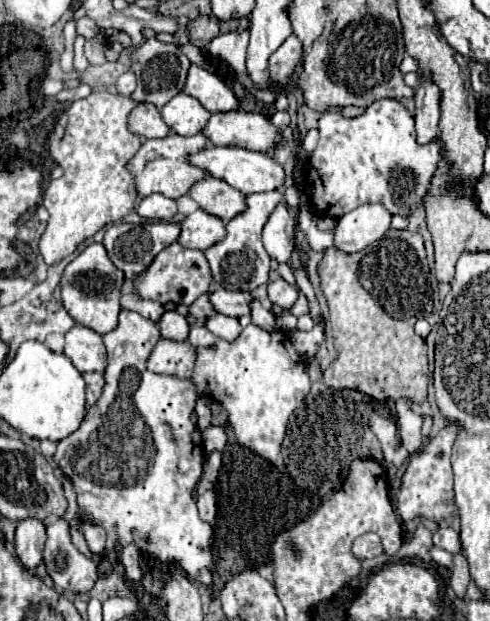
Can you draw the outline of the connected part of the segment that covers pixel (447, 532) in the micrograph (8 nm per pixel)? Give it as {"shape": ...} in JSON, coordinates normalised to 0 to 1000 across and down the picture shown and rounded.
{"shape":[[[898,849],[890,858],[886,858],[886,878],[931,894],[943,887],[943,878],[939,878],[939,865],[935,858],[922,852],[922,849]]]}

